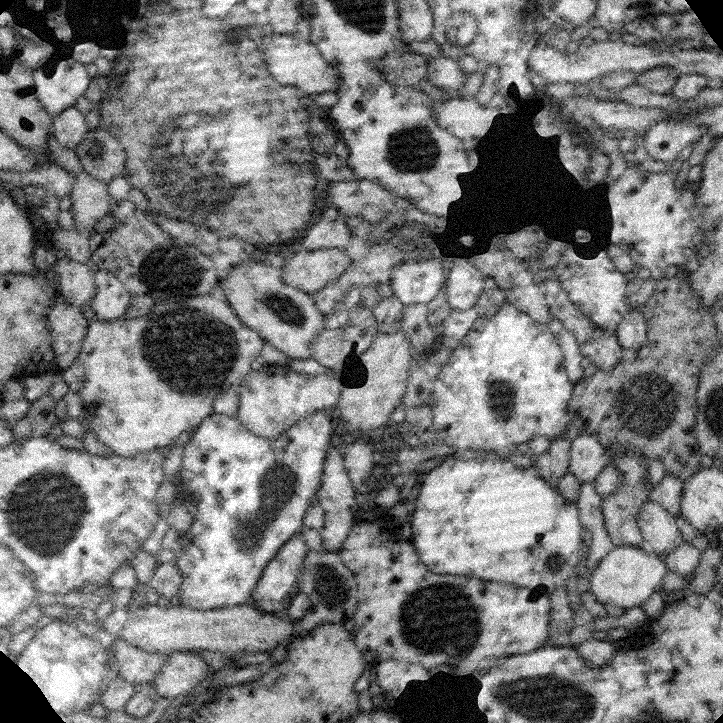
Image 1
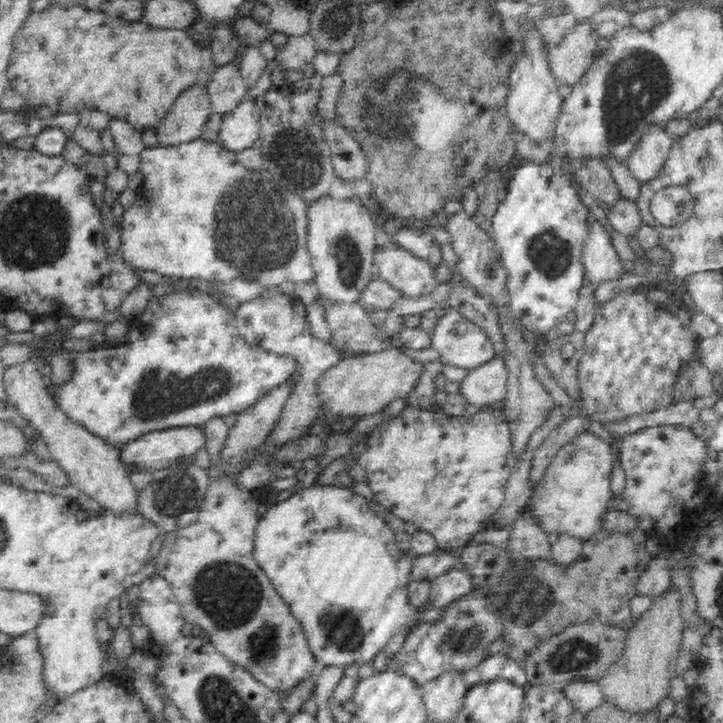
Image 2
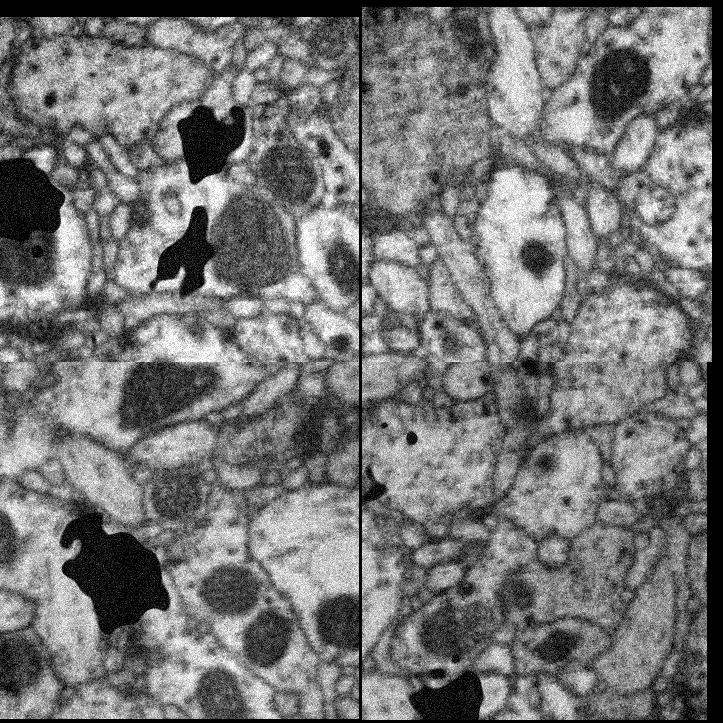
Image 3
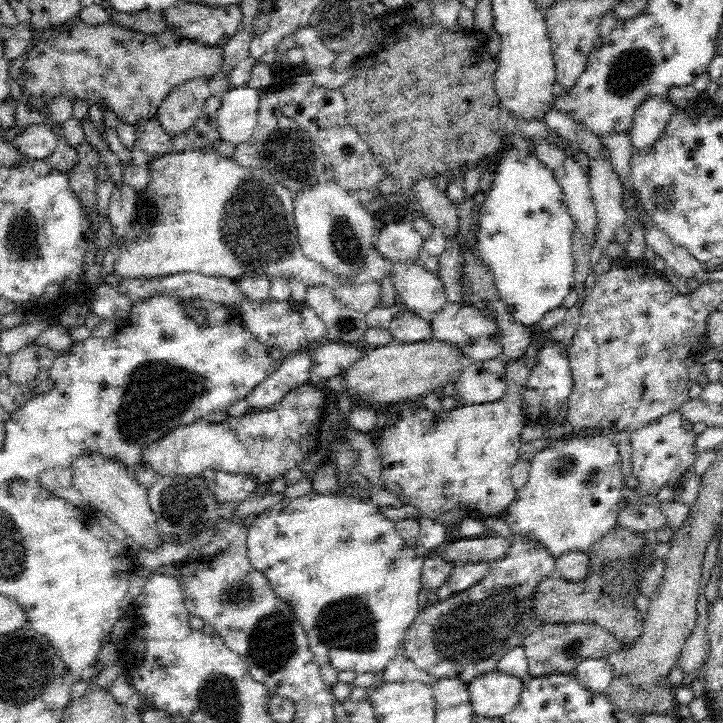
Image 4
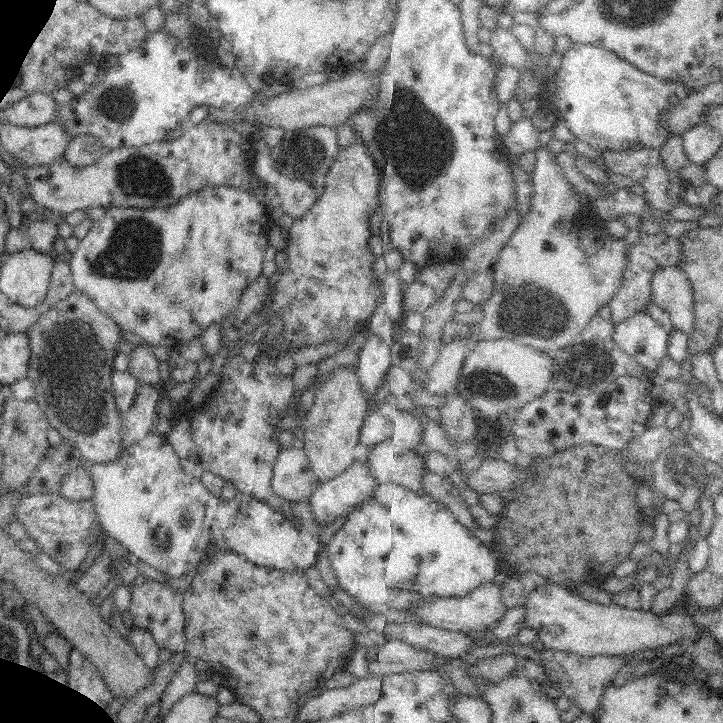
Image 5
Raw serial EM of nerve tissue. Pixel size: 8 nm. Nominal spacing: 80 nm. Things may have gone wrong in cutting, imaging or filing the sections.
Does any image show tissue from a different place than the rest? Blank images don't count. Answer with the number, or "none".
none

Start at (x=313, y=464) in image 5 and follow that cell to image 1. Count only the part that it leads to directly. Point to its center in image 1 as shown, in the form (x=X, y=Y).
(x=374, y=388)

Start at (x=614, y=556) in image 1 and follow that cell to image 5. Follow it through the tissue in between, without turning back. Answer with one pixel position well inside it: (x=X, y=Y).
(x=26, y=275)

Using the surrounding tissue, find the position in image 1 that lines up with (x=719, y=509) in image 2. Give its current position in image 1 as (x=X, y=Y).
(x=714, y=201)

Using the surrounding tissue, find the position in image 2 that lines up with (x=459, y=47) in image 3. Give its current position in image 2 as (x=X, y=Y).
(x=476, y=43)

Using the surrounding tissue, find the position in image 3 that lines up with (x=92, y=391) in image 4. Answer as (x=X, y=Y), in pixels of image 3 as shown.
(x=89, y=386)

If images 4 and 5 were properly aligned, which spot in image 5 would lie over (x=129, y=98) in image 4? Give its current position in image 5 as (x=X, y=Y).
(x=698, y=245)

